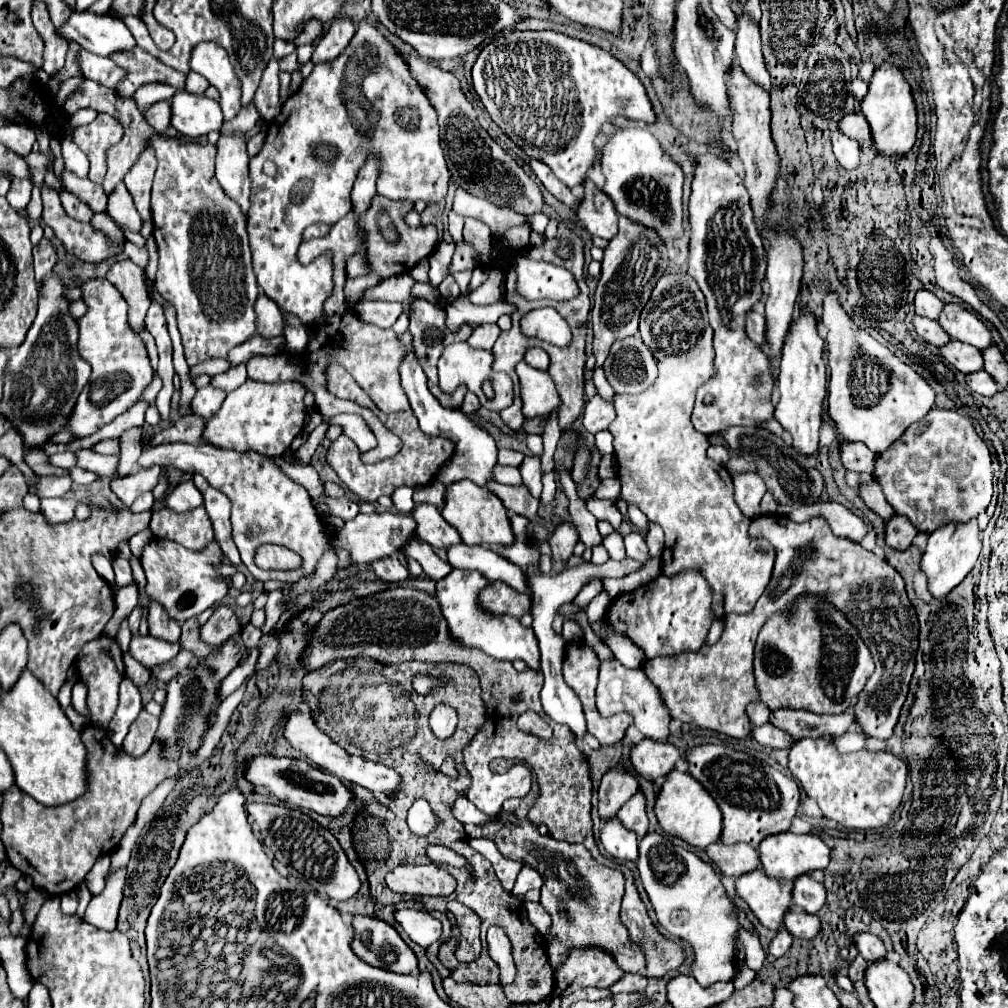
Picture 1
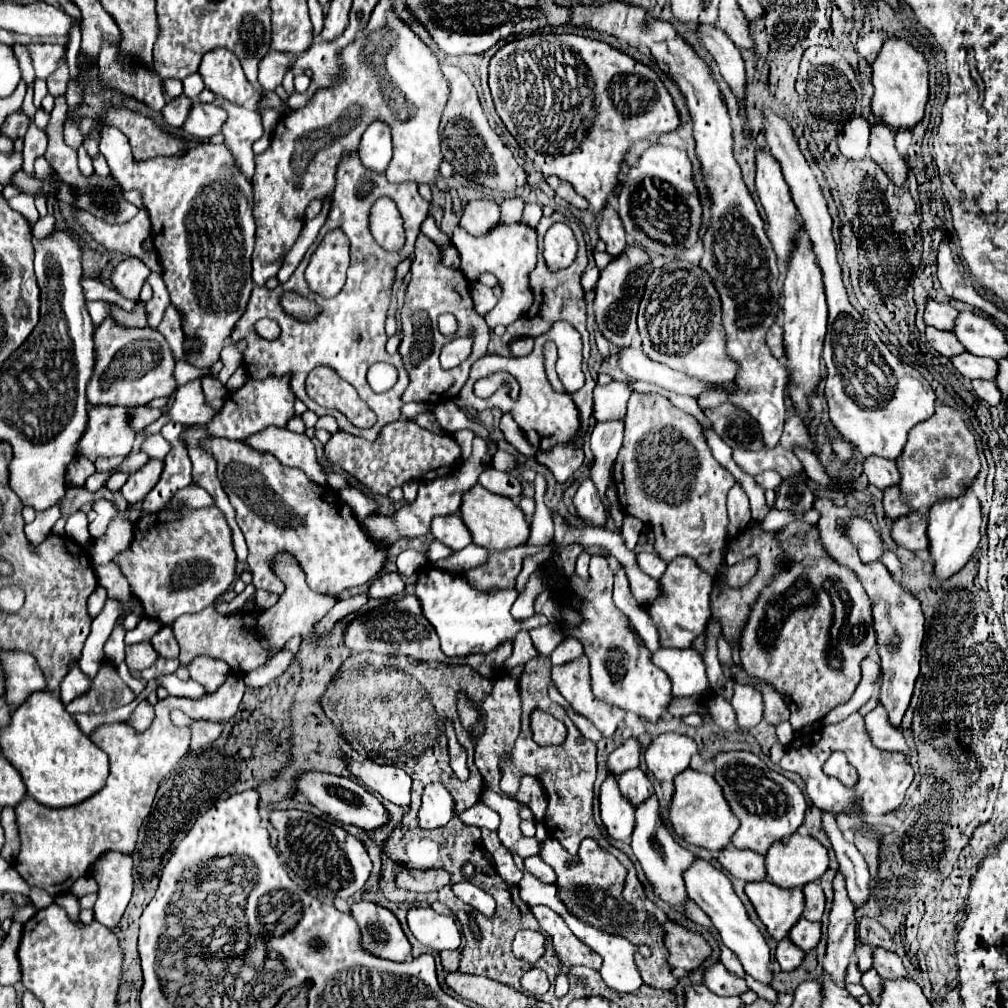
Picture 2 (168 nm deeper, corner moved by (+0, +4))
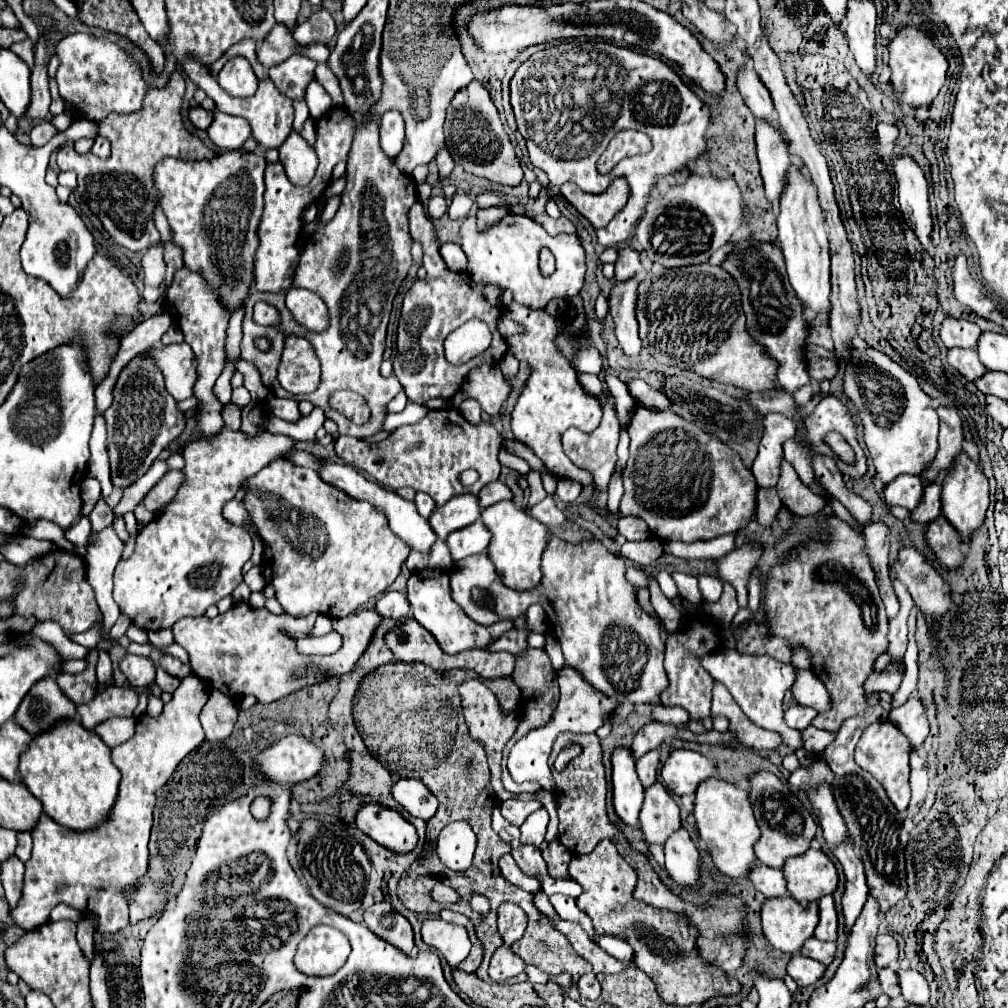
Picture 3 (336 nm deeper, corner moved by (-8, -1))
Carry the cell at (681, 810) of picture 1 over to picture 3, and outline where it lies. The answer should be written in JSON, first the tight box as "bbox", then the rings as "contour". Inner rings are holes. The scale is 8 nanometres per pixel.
{"bbox":[693,777,759,877],"contour":[[[709,777],[697,787],[693,815],[699,837],[707,845],[717,869],[729,877],[745,877],[755,863],[753,843],[759,839],[759,827],[751,815],[751,805],[747,803],[747,791],[733,783]]]}

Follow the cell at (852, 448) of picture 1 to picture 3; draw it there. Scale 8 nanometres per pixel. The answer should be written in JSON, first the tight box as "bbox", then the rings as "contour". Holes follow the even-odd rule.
{"bbox":[885,475,923,511],"contour":[[[899,475],[891,483],[885,485],[885,501],[889,505],[899,505],[911,511],[911,507],[917,507],[919,499],[923,495],[923,483],[917,475]]]}

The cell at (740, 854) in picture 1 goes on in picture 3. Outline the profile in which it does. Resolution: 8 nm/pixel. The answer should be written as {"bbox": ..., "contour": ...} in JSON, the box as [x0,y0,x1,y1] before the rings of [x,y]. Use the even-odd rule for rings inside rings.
{"bbox":[747,863,787,897],"contour":[[[755,863],[751,871],[747,873],[747,879],[755,885],[757,891],[761,891],[765,897],[783,897],[787,895],[785,879],[779,869]]]}

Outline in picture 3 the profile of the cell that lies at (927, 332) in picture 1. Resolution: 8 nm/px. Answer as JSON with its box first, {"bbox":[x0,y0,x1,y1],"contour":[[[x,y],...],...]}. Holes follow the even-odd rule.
{"bbox":[947,347,987,381],"contour":[[[953,347],[947,351],[947,361],[951,367],[955,367],[967,381],[977,379],[979,375],[983,375],[983,371],[987,371],[983,367],[983,363],[977,357],[975,349],[959,349]]]}

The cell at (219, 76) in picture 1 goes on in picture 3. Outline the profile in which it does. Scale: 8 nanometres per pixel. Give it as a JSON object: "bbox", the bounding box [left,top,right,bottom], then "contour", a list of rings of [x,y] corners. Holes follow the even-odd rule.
{"bbox":[217,55,257,99],"contour":[[[241,55],[229,59],[217,75],[221,89],[233,97],[247,99],[257,91],[257,77],[249,65],[249,61]]]}

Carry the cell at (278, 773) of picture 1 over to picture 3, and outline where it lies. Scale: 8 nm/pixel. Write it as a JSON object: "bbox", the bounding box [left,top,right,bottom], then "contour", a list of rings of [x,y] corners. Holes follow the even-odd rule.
{"bbox":[355,801,417,853],"contour":[[[375,801],[361,805],[355,813],[355,825],[373,841],[395,853],[407,853],[417,845],[415,827],[399,811]]]}

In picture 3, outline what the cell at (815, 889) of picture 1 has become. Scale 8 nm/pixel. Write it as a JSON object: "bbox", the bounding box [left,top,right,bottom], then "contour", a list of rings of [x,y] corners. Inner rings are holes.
{"bbox":[815,895,837,941],"contour":[[[831,895],[819,899],[819,923],[815,927],[815,937],[821,941],[835,941],[837,937],[837,915]]]}

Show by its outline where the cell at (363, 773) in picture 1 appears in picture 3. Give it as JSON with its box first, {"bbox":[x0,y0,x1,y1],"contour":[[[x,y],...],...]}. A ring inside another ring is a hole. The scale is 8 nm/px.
{"bbox":[391,779,437,821],"contour":[[[399,779],[391,787],[393,799],[409,811],[413,817],[419,817],[423,821],[431,819],[437,811],[437,799],[431,795],[431,791],[417,779]]]}

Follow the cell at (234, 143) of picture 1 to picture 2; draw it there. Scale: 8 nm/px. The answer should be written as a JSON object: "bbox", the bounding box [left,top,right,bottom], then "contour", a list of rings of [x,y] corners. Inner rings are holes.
{"bbox":[217,98,263,178],"contour":[[[217,98],[219,106],[227,110],[229,118],[223,126],[225,146],[233,152],[239,170],[251,178],[253,176],[253,142],[263,136],[261,114],[257,110],[249,110],[245,106],[235,106],[225,98]]]}

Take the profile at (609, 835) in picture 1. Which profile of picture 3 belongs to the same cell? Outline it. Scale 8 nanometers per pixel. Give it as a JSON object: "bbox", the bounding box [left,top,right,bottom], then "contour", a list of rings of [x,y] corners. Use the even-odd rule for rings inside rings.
{"bbox":[613,749,643,825],"contour":[[[629,749],[613,753],[613,807],[625,825],[639,825],[639,811],[643,805],[643,787],[635,773],[635,759]]]}

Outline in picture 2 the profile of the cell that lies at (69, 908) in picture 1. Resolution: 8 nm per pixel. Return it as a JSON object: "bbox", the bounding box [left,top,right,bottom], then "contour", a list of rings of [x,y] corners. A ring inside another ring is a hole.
{"bbox":[71,876,99,898],"contour":[[[83,876],[83,878],[79,878],[73,886],[71,886],[71,892],[77,896],[77,898],[81,898],[81,896],[85,896],[85,894],[97,894],[99,892],[99,886],[97,886],[97,882],[93,880],[93,878],[89,878],[89,876]]]}

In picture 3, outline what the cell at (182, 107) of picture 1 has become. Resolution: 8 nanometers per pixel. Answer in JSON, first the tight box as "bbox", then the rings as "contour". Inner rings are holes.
{"bbox":[207,111,251,149],"contour":[[[217,111],[207,129],[207,135],[219,149],[239,149],[243,141],[251,137],[251,127],[247,127],[243,117],[233,117]]]}

